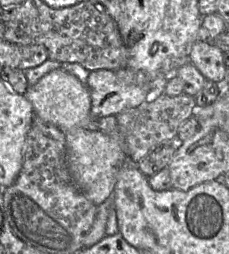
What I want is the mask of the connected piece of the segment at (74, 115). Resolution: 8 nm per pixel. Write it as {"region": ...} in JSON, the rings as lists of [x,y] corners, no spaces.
{"region":[[[63,68],[50,71],[34,85],[29,85],[25,93],[33,106],[36,116],[63,131],[75,128],[97,128],[91,116],[91,95],[86,84]]]}

